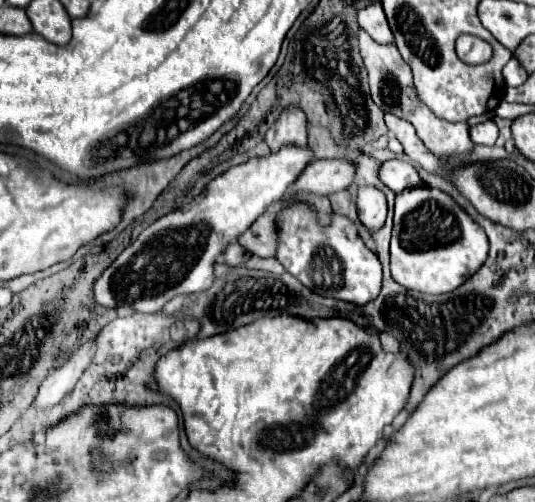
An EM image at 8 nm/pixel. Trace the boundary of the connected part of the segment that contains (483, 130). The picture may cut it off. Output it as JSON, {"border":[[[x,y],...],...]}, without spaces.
{"border":[[[487,120],[483,124],[475,124],[475,126],[469,128],[469,132],[471,132],[471,140],[475,144],[491,146],[497,140],[497,124],[493,120]]]}

